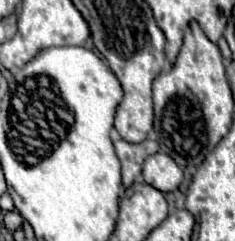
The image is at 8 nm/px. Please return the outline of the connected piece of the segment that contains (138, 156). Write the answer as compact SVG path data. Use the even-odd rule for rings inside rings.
M120 138L120 140L114 142L114 150L116 150L116 156L122 164L122 184L130 186L132 182L140 180L144 158L148 154L158 152L158 142L146 138L138 144L132 144L132 142L126 142L126 140Z

